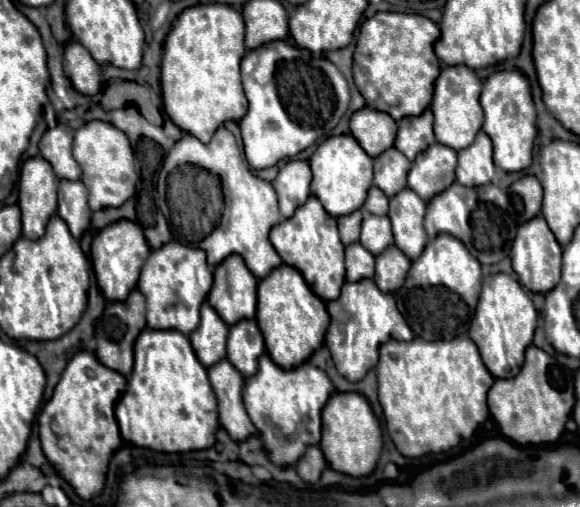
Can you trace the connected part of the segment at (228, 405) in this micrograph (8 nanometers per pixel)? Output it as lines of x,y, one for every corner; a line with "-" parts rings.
221,360
207,368
209,382
215,390
219,402
219,422
231,434
233,440
245,440
255,434
253,422
245,414
245,406
241,406
241,390
243,376
233,368
229,360

